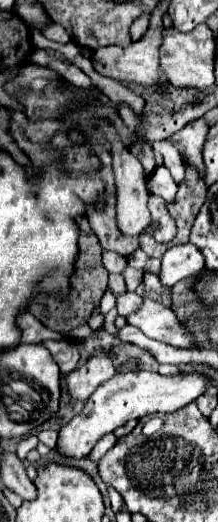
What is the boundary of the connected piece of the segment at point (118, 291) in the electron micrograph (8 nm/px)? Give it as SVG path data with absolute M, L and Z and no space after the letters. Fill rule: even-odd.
M109 274L108 286L113 290L113 294L118 297L127 291L127 287L122 275Z

